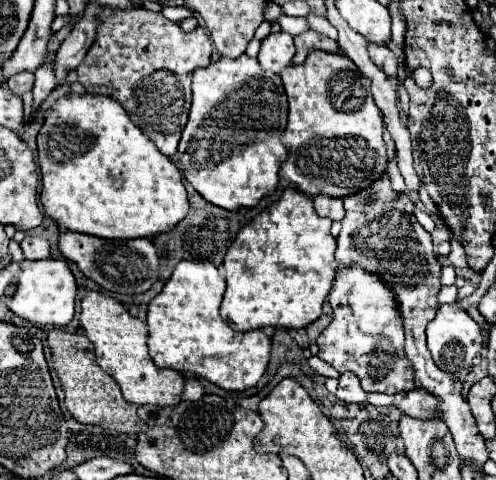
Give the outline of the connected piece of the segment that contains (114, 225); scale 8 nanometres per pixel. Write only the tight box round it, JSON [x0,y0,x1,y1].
[37,92,189,240]

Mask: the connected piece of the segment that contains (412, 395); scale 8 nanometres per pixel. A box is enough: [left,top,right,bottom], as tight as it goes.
[393,390,437,418]

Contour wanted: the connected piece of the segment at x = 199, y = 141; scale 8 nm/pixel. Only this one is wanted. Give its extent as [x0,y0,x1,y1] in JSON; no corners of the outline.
[179,54,287,210]

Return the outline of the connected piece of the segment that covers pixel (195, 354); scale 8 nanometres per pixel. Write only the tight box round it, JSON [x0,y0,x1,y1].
[149,262,271,390]

